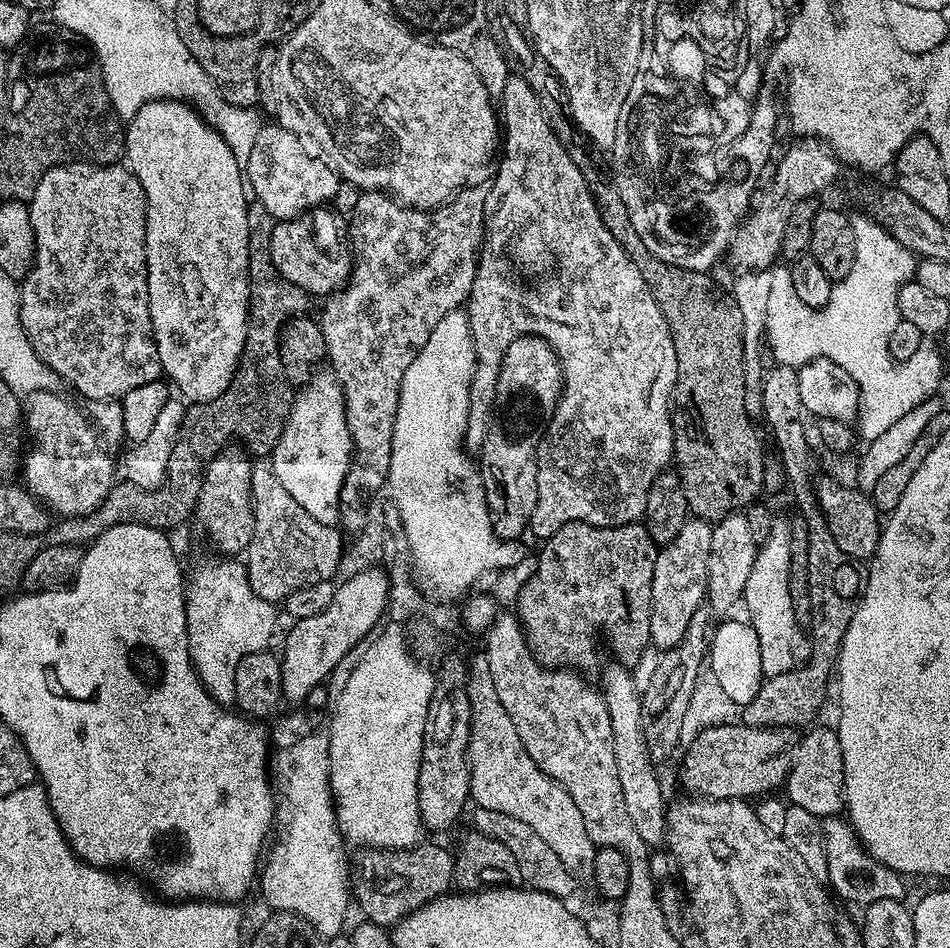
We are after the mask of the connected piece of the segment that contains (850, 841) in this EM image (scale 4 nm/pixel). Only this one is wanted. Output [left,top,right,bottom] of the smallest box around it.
[822,817,905,907]

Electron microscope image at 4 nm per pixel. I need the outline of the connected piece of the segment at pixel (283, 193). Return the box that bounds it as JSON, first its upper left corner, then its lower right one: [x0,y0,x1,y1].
[246,123,342,222]

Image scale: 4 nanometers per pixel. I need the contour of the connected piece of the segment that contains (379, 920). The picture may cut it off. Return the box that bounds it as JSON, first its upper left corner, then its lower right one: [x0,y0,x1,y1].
[352,843,453,927]

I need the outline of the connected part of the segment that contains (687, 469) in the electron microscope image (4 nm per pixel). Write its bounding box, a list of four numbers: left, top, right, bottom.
[543,95,764,522]

